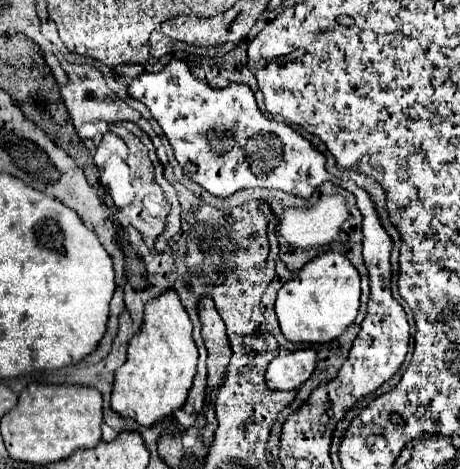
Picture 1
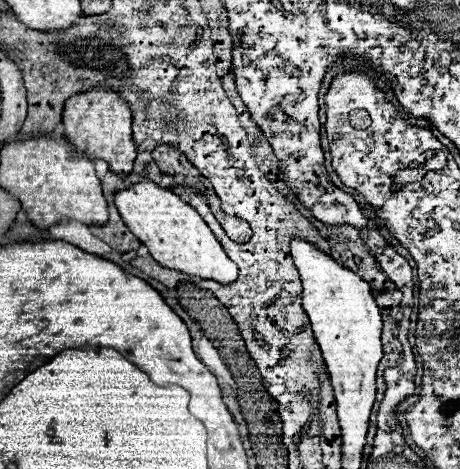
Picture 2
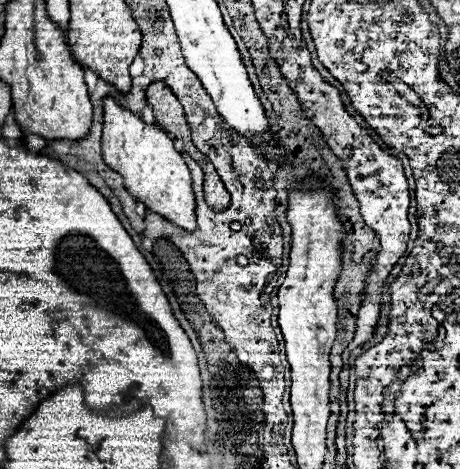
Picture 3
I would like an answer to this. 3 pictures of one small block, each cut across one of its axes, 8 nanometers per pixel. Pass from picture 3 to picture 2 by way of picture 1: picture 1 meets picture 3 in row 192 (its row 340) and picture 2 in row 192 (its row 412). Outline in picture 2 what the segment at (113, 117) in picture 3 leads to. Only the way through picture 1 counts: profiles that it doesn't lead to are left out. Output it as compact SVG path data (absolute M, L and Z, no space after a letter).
M140 182L128 190L120 190L114 196L116 208L136 238L150 250L152 258L164 266L178 270L188 276L202 280L214 280L220 284L234 284L238 278L236 264L226 256L220 242L214 238L212 230L200 218L200 214L172 190L160 188L154 182Z

